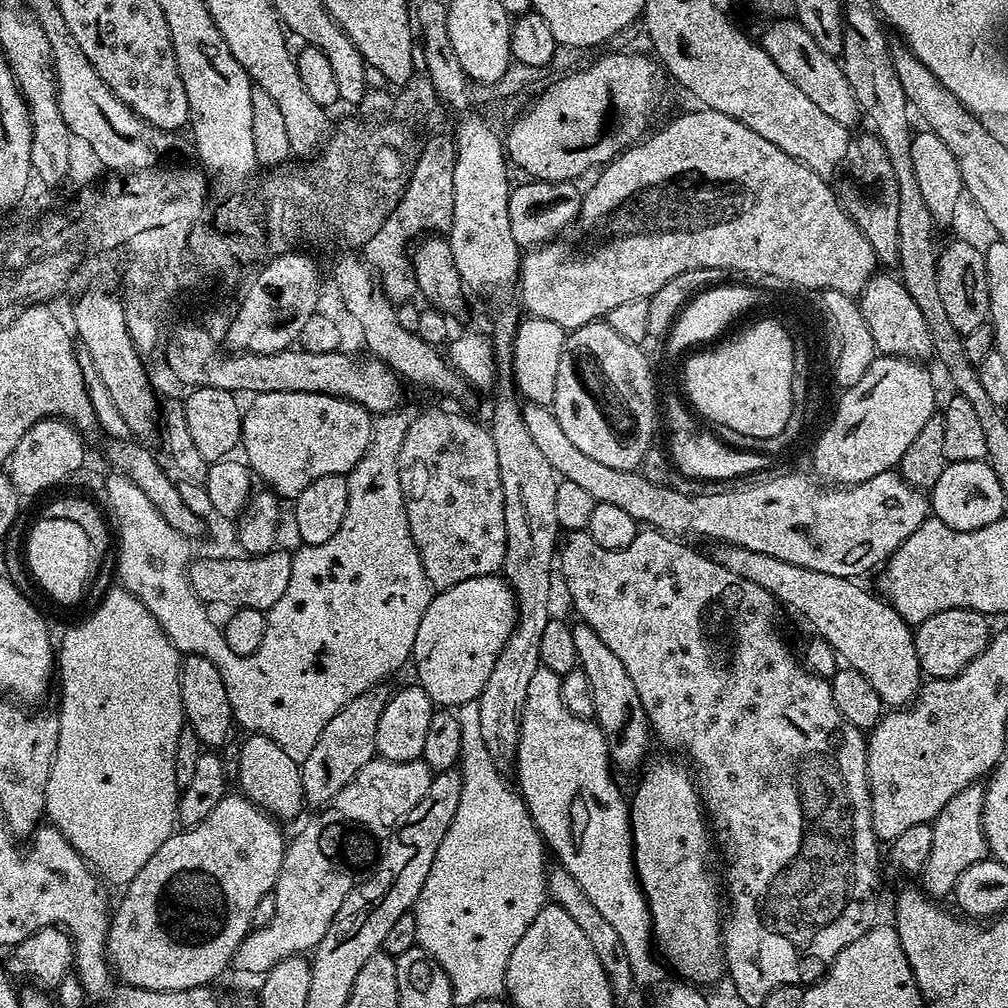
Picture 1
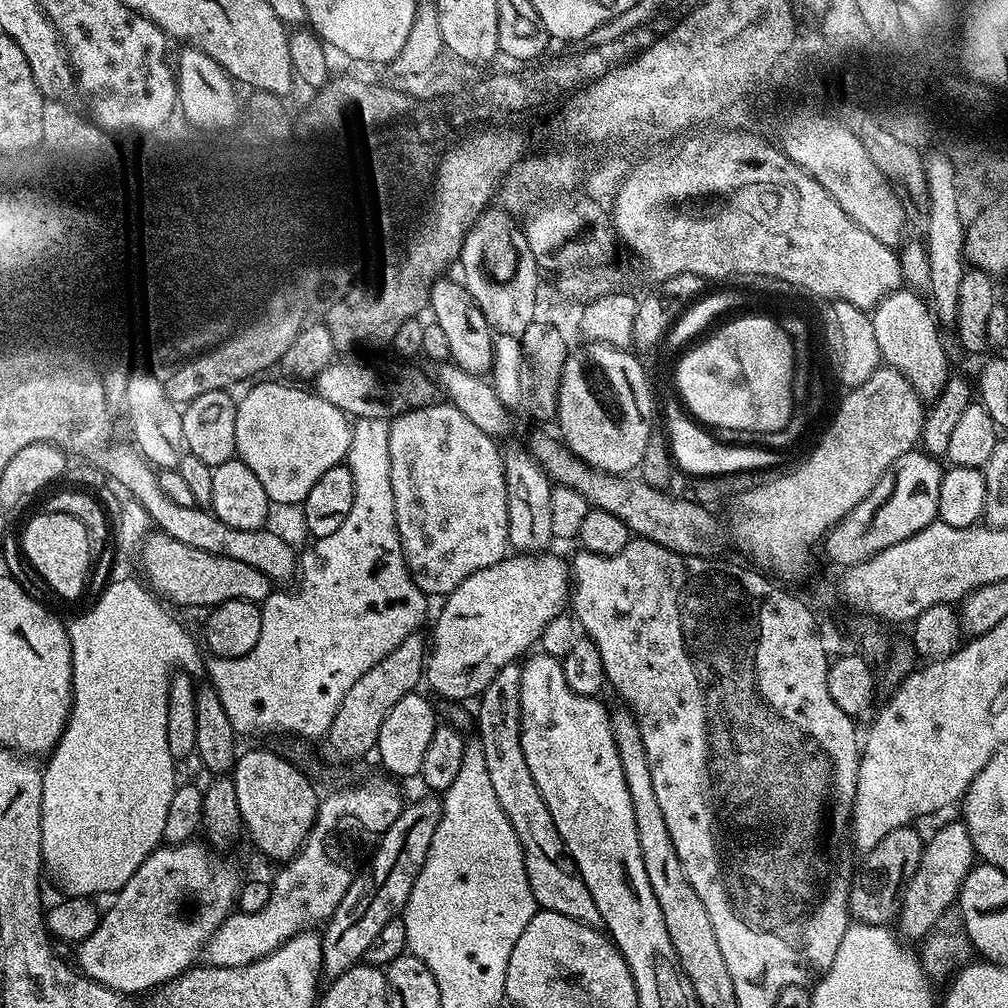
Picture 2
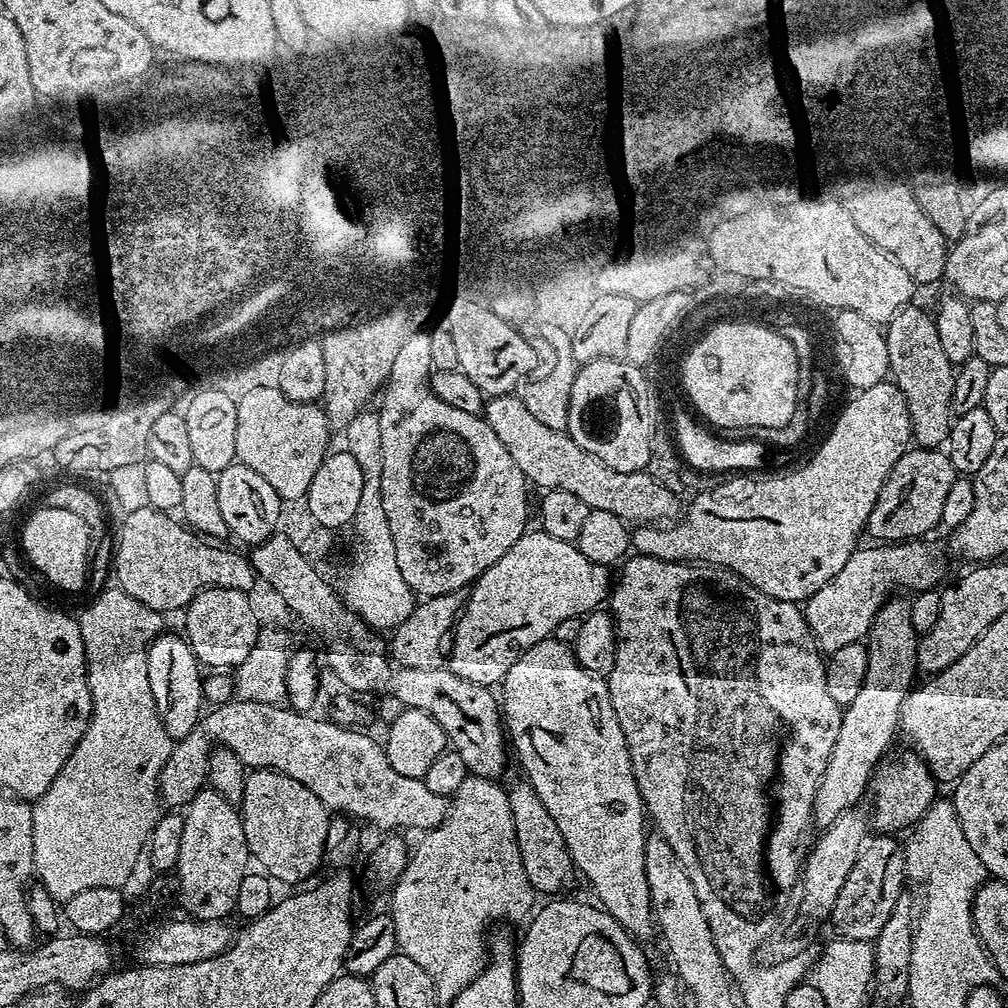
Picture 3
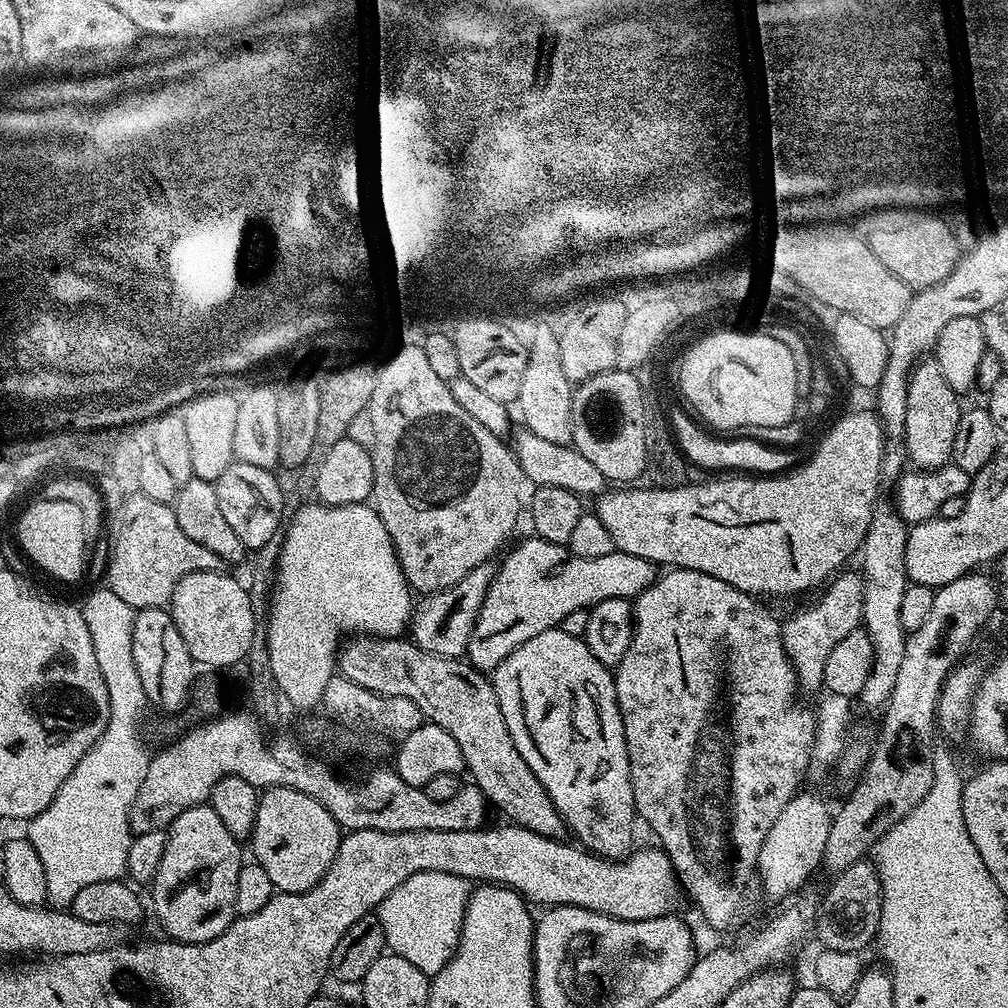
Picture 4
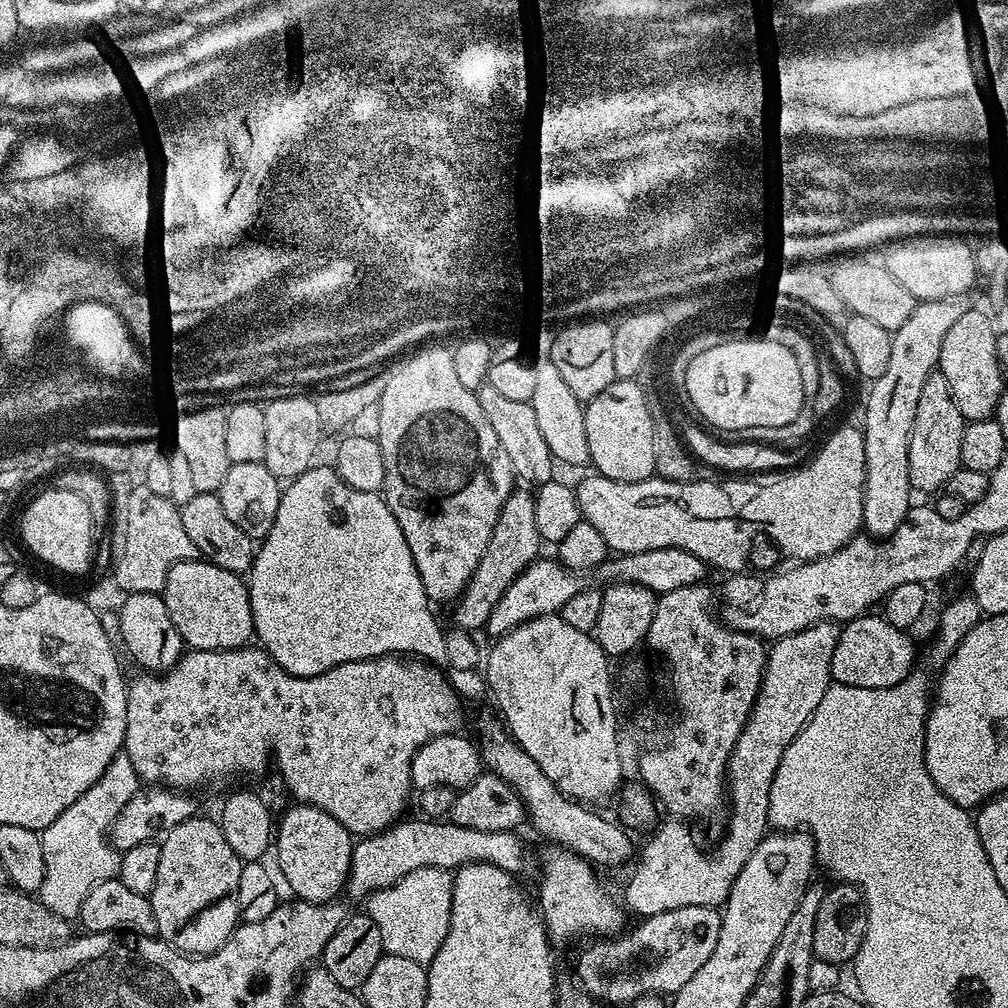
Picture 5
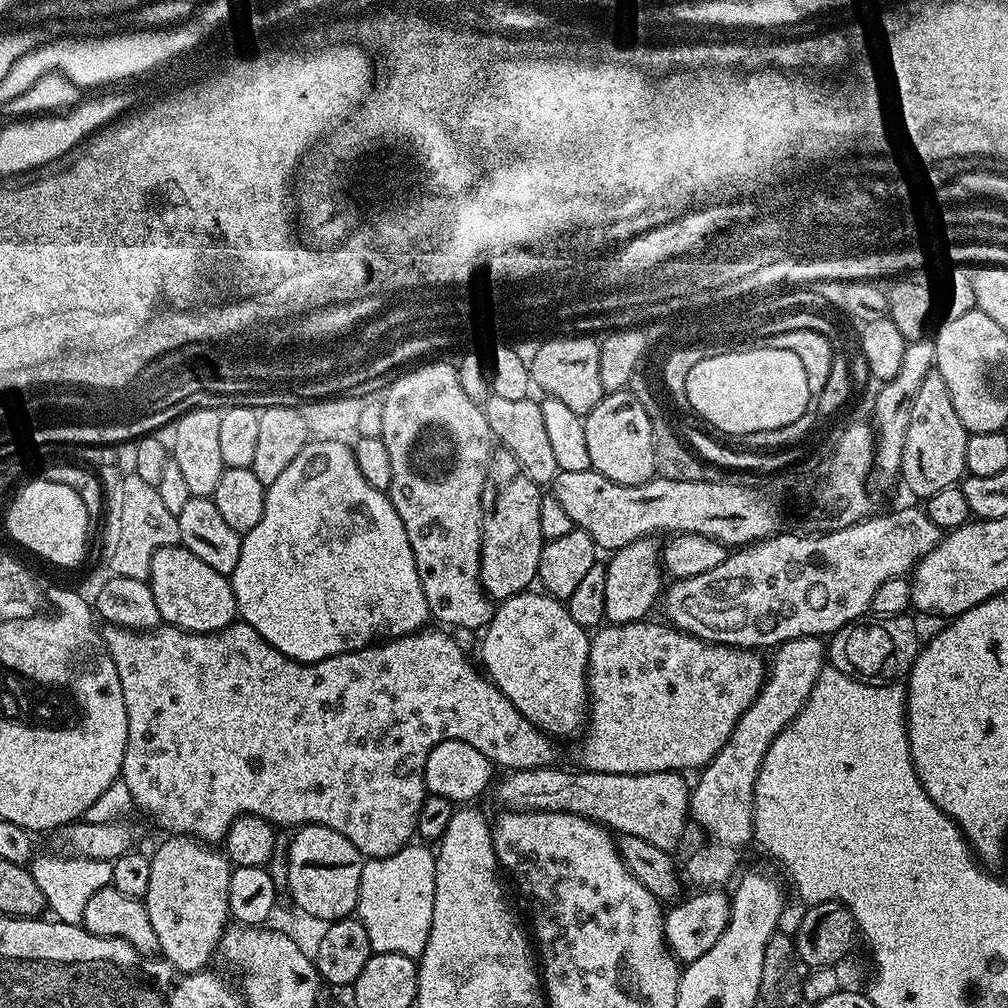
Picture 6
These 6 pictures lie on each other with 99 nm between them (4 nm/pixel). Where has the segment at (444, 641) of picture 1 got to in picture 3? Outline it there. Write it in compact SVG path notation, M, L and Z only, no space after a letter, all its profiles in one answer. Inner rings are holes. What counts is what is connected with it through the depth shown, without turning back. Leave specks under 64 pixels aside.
M542 530L532 531L525 531L518 542L514 542L514 546L510 546L510 550L506 550L506 554L502 554L502 558L498 558L498 562L494 562L494 566L490 566L490 570L483 572L471 585L450 636L450 667L458 678L485 686L499 685L522 653L555 633L558 622L575 616L583 618L597 611L603 605L600 604L603 600L605 603L609 599L614 584L613 573L608 573L611 572L609 565L590 562L586 554L578 551L573 541L554 538Z

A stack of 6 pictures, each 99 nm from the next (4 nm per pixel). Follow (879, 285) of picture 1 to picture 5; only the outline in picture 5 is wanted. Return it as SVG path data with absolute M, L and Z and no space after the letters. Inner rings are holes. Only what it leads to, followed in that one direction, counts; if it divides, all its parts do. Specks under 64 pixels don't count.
M936 370L926 378L926 386L922 386L922 398L918 398L918 414L914 414L914 430L910 434L910 482L917 493L932 492L936 494L947 485L957 470L962 467L962 434L965 426L964 415L958 410L958 406L952 397L950 382L940 371Z

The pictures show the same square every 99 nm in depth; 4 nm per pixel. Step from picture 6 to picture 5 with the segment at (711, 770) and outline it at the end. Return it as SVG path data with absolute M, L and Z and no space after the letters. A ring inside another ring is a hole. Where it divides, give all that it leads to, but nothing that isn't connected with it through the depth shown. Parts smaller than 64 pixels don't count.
M822 620L818 624L810 625L806 630L798 630L794 634L771 641L766 652L764 677L760 680L756 701L750 710L742 734L738 734L738 742L734 742L734 750L728 759L726 792L730 797L730 812L732 808L732 821L728 824L728 833L721 838L720 845L713 852L703 852L696 845L695 838L688 833L687 823L676 818L665 819L665 824L661 823L651 833L653 836L645 842L644 849L641 852L639 849L634 860L636 869L629 874L628 881L624 884L622 900L629 913L637 912L637 917L643 918L654 914L666 914L666 910L682 910L682 906L706 906L719 909L728 901L728 895L742 866L750 862L750 854L754 854L754 850L764 841L769 831L770 786L774 782L778 762L782 754L786 754L786 746L794 742L794 738L802 731L806 721L812 717L818 702L822 702L822 694L826 694L829 684L833 683L832 659L840 630L839 623Z

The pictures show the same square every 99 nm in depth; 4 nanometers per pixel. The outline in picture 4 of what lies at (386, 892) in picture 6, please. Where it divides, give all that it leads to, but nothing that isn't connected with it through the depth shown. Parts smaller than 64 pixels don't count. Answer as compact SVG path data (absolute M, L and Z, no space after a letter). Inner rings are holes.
M416 872L385 898L378 909L391 955L414 962L418 970L437 976L452 960L460 944L464 912L468 909L469 881L450 872Z

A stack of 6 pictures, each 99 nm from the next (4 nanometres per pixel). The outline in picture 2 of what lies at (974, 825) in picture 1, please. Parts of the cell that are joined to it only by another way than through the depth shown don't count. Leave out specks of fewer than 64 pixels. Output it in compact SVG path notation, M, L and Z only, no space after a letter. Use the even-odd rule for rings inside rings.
M956 818L942 825L932 837L927 837L918 870L914 870L914 874L908 877L898 905L898 932L905 941L923 941L935 929L932 927L943 918L944 911L951 904L953 907L957 903L962 882L973 866L972 843L963 819Z

